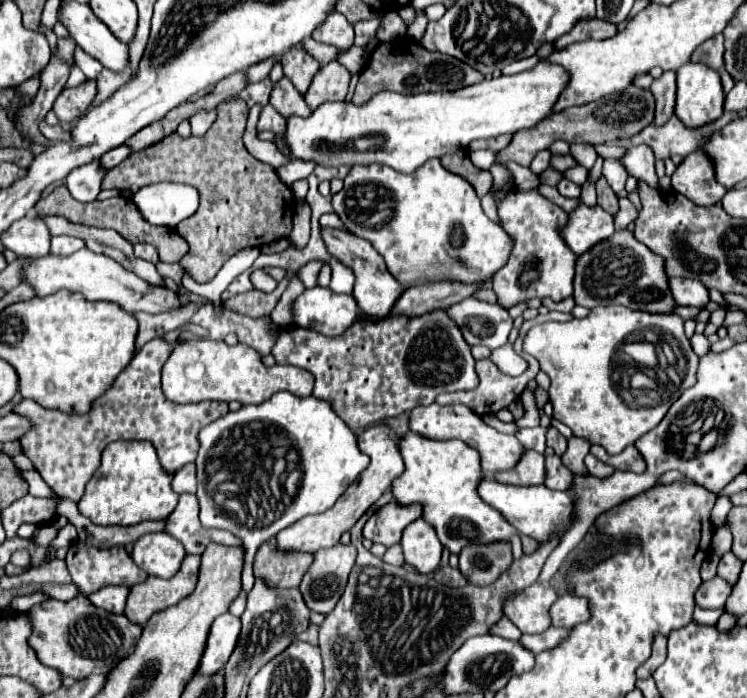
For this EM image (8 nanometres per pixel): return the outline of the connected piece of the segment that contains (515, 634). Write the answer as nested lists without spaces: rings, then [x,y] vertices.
[[[501,618],[501,622],[497,622],[497,626],[493,626],[493,630],[489,630],[489,634],[497,634],[507,640],[517,640],[521,636],[519,628],[509,618]]]

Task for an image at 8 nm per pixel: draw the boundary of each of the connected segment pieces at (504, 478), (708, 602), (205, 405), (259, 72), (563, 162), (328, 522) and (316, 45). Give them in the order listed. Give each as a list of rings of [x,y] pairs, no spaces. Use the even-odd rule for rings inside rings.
[[[527,450],[523,454],[521,462],[513,470],[497,472],[495,480],[501,482],[501,484],[513,484],[513,486],[539,486],[539,484],[545,484],[543,454]]]
[[[715,576],[713,580],[703,582],[697,588],[697,592],[695,592],[695,604],[699,608],[723,608],[729,594],[731,594],[731,586],[723,578]]]
[[[161,338],[147,342],[135,354],[131,364],[115,378],[115,382],[103,394],[103,398],[99,398],[91,404],[91,410],[87,414],[65,414],[61,410],[49,410],[49,408],[39,406],[33,400],[23,400],[21,404],[17,404],[13,408],[13,412],[29,418],[33,424],[33,428],[21,438],[23,452],[31,458],[37,472],[41,474],[41,478],[55,490],[57,496],[65,496],[65,498],[71,498],[77,502],[85,490],[85,484],[89,482],[89,478],[93,476],[93,472],[99,466],[101,452],[105,450],[105,446],[109,442],[115,442],[115,440],[149,440],[157,448],[159,460],[163,462],[163,468],[167,472],[175,472],[183,464],[193,462],[197,458],[199,430],[203,426],[207,426],[209,422],[217,420],[219,416],[225,416],[229,412],[229,408],[225,402],[217,402],[217,400],[207,400],[201,404],[175,404],[165,398],[165,394],[161,390],[161,368],[165,364],[165,360],[169,358],[171,348],[173,348],[173,344],[165,344]]]
[[[270,58],[251,66],[251,68],[247,70],[248,83],[256,83],[268,77],[276,61],[276,58]]]
[[[567,154],[567,156],[553,156],[551,158],[551,166],[557,168],[559,172],[565,172],[565,170],[569,170],[573,166],[579,166],[579,164],[577,164],[577,160],[571,154]]]
[[[373,424],[365,428],[359,436],[359,448],[371,456],[371,464],[359,474],[357,482],[341,494],[341,498],[329,508],[325,514],[319,516],[305,516],[301,522],[295,522],[289,526],[289,530],[281,530],[277,534],[277,546],[281,550],[305,550],[305,552],[317,552],[321,548],[331,548],[339,542],[341,534],[351,530],[351,526],[367,512],[371,504],[391,486],[391,482],[403,472],[403,458],[399,452],[399,442],[397,438],[391,438],[391,428],[387,424]]]
[[[313,38],[305,40],[303,46],[305,46],[305,50],[307,50],[321,66],[335,60],[335,46],[325,46],[325,44],[321,44],[321,42],[315,42]]]

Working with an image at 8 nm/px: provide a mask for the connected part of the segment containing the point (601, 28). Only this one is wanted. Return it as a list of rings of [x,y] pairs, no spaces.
[[[591,18],[591,20],[581,20],[577,22],[577,26],[573,26],[573,30],[565,36],[561,36],[557,42],[555,42],[555,48],[565,48],[573,42],[581,42],[581,40],[607,40],[611,36],[617,34],[617,24],[611,24],[611,22],[605,22],[605,20],[599,20],[599,18]]]

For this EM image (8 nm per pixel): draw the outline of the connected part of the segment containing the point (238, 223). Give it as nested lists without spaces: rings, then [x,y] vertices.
[[[233,98],[217,106],[217,120],[205,136],[181,138],[177,132],[149,146],[149,150],[133,152],[125,162],[115,166],[103,178],[103,188],[139,190],[143,184],[179,182],[193,186],[201,196],[197,214],[185,218],[177,232],[187,240],[189,252],[181,258],[181,266],[191,272],[197,282],[211,282],[221,266],[247,246],[265,246],[285,238],[291,232],[297,200],[277,172],[251,156],[243,144],[249,108],[245,100]]]

